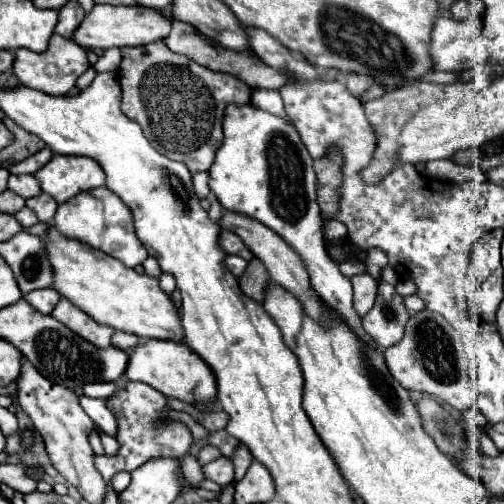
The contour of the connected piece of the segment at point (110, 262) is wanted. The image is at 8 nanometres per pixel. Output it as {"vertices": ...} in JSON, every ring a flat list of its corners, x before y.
{"vertices":[[51,226,45,240,49,246,49,260,53,264,53,288,79,306,85,314,93,316,93,320,139,338,173,340,185,344,181,312,171,294,159,288,157,278,137,274,133,268,121,264,109,254,61,236,55,226]]}

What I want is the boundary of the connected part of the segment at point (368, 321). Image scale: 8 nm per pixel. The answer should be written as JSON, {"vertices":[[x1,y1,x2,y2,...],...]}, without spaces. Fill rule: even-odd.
{"vertices":[[381,280,375,306,363,316,365,332,377,342,379,348,385,350,401,340,407,320,409,314,403,304,403,296,397,294,393,284]]}

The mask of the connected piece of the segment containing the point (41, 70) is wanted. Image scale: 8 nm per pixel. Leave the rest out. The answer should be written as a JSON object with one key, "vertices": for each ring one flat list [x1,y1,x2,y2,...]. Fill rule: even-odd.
{"vertices":[[59,34,51,36,49,48,41,54,31,52,27,48,21,48,15,52,15,62,13,62,13,74,19,78,19,82,27,88,35,88,41,92,47,92,51,96,63,96,69,90,73,90,77,78,89,68,89,60,87,60,87,52,75,44,71,38,63,38]]}

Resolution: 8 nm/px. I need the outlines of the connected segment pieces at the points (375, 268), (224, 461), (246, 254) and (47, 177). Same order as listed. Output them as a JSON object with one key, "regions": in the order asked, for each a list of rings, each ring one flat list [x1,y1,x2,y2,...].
{"regions":[[[371,248,369,254,367,254,365,264,367,264,367,272,371,272,371,276,373,276,375,280,381,280,379,272,381,272,381,268,387,264,387,256,385,256,385,252,381,252,379,248]],[[221,456,219,460,213,460,207,466,203,466,203,474,209,480,217,482,219,486,227,486,233,480,233,464,231,464,229,458]],[[221,230,221,248,227,254,235,254,235,256,245,258,247,262,253,258,253,254,249,252,249,248,243,244,243,240,235,232,231,232,231,230]],[[53,156,49,164,45,164,37,174,35,178,39,180,41,184,41,190,49,196,53,196,59,204,67,202,69,198,77,196,79,192,87,192,87,190,93,190,93,188,99,188,105,184,105,174,101,170,101,166,91,160,91,158,85,158,85,156]]]}

